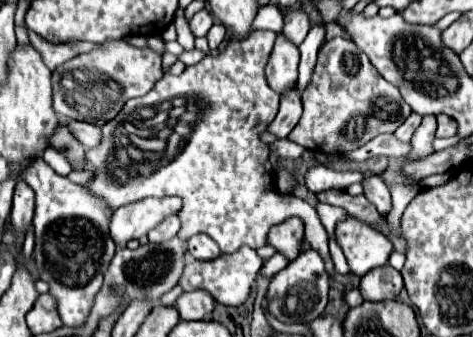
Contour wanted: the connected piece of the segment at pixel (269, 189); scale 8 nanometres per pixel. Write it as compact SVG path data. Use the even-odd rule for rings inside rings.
M253 31L245 41L231 41L227 49L213 57L207 55L193 67L185 67L179 77L163 75L143 97L129 99L121 113L103 125L103 141L99 147L87 151L89 163L97 169L93 183L87 187L105 199L113 211L121 205L139 201L143 197L177 195L183 199L183 209L178 213L181 228L177 234L183 241L197 233L207 233L221 249L221 253L233 253L241 245L259 249L267 245L267 233L273 225L279 225L287 217L301 217L305 223L305 237L313 249L317 249L325 263L330 278L349 285L352 275L336 272L327 247L327 233L317 217L317 211L299 197L283 197L275 189L273 165L269 161L269 145L261 141L261 133L273 121L279 109L279 97L269 89L265 81L265 65L269 61L277 33ZM149 133L155 133L155 143L147 143Z

